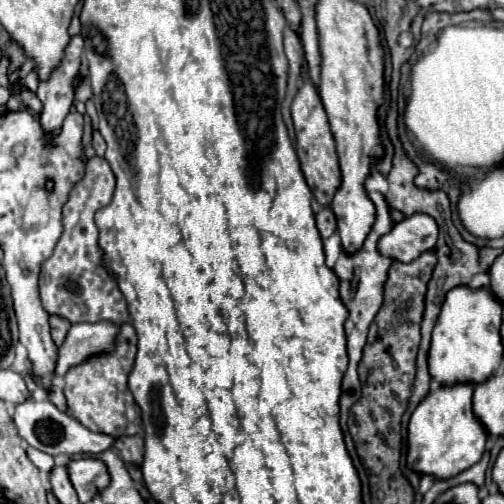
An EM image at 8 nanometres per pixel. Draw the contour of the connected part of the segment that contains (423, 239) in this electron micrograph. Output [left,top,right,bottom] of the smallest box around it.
[378,213,438,263]

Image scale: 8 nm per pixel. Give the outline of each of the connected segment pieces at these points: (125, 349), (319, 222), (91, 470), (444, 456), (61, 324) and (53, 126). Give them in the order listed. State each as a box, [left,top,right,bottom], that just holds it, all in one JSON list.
[[64,323,142,437],[316,207,336,239],[68,457,110,503],[406,383,486,479],[50,315,70,347],[36,35,84,133]]

